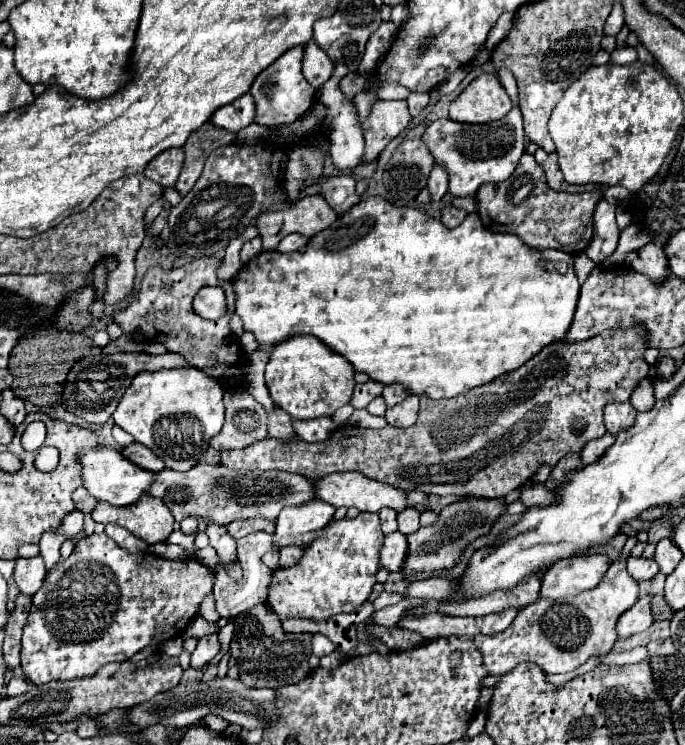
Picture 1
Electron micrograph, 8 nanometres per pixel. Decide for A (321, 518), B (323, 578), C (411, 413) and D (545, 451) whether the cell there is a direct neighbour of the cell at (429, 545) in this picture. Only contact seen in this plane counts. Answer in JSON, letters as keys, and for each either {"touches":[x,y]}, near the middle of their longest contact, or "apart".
{"A":"apart","B":"apart","C":"apart","D":{"touches":[483,496]}}

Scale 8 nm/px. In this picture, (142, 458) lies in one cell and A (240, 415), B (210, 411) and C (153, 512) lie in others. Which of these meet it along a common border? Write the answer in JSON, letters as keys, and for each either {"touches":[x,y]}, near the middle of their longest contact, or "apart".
{"A":"apart","B":{"touches":[152,451]},"C":"apart"}

